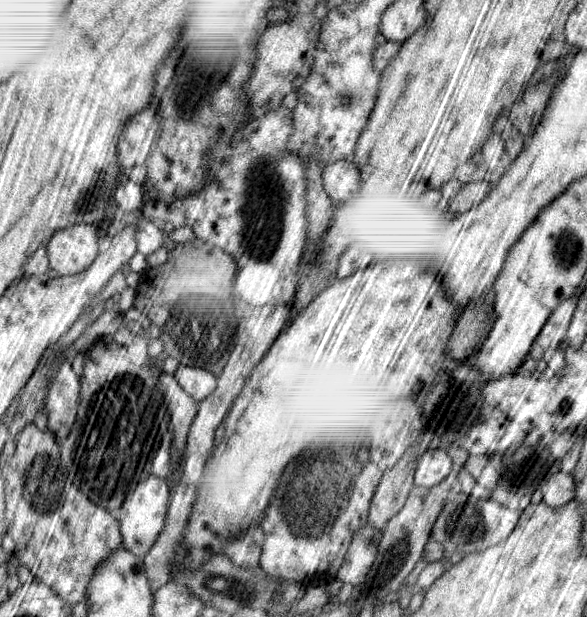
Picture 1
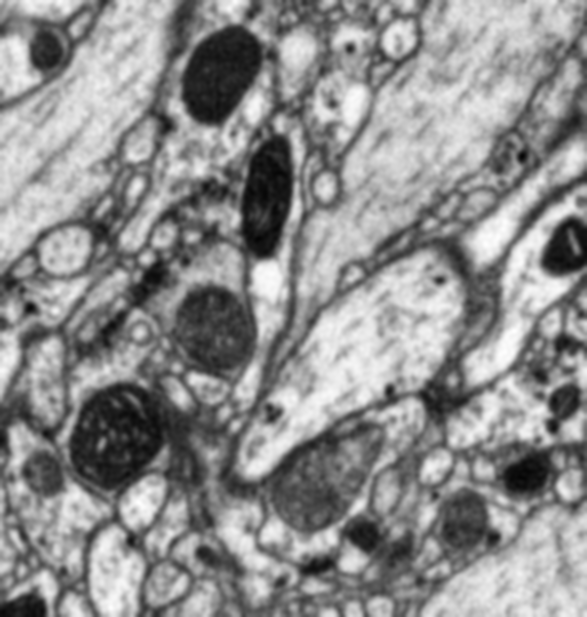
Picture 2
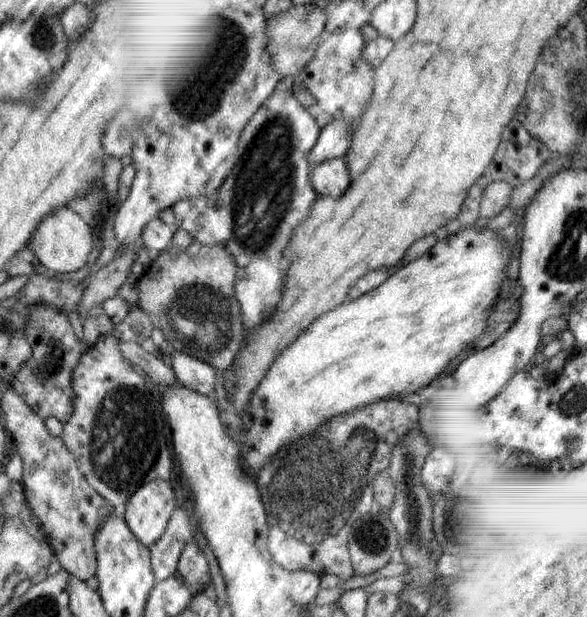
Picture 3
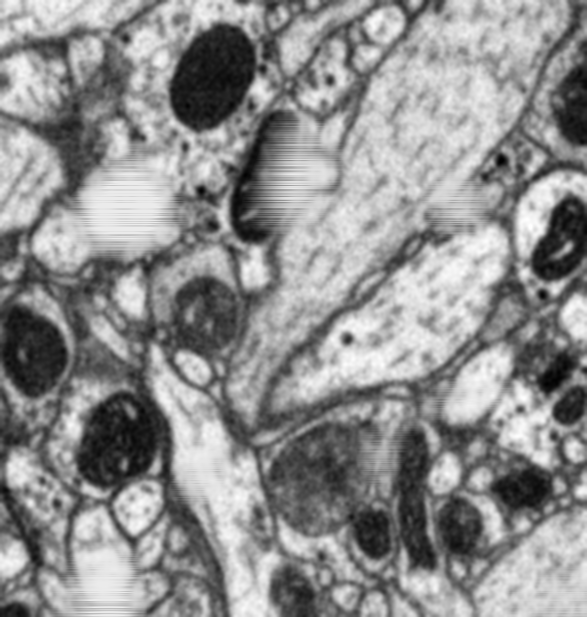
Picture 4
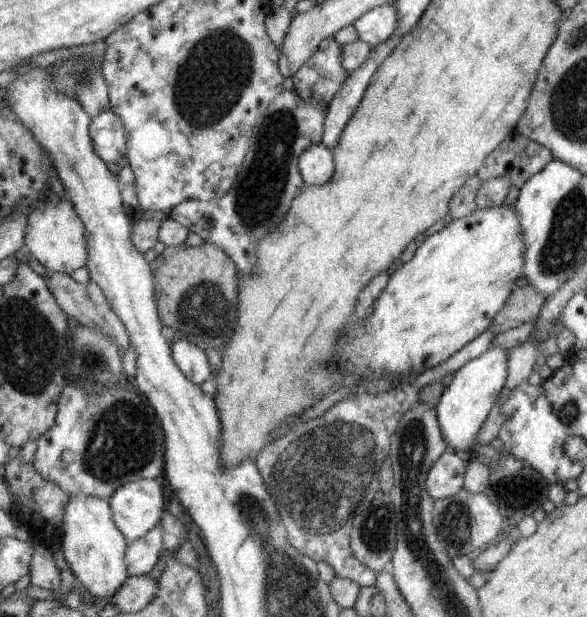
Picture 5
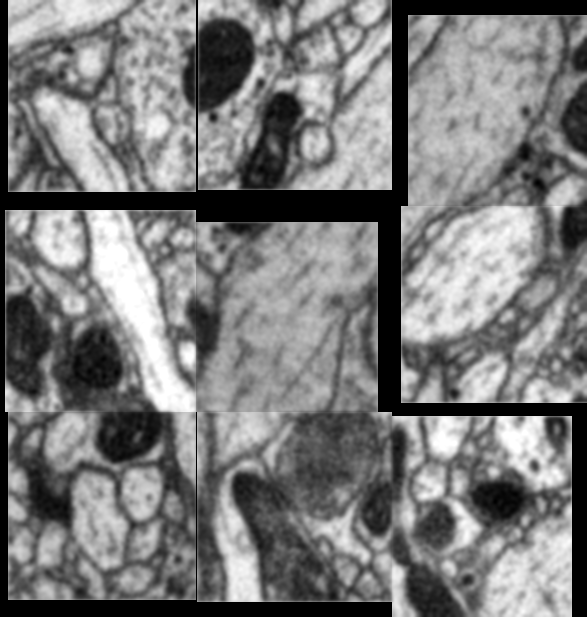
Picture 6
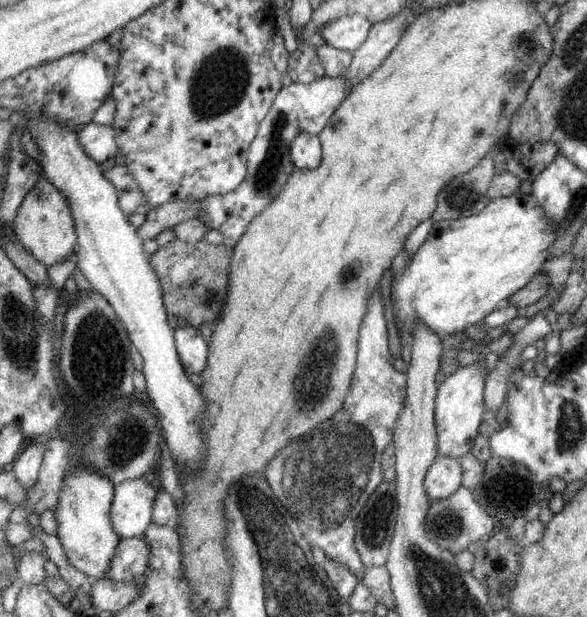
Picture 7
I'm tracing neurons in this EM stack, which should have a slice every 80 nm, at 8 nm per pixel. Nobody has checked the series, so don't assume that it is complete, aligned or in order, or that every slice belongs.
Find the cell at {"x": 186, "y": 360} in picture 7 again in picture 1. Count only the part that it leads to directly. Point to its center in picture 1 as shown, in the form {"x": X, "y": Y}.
{"x": 199, "y": 383}

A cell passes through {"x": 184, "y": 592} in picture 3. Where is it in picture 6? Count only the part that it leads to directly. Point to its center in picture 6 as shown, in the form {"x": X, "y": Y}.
{"x": 137, "y": 579}

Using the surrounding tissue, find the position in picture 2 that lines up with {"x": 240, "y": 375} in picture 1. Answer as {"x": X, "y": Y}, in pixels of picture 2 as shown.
{"x": 257, "y": 381}

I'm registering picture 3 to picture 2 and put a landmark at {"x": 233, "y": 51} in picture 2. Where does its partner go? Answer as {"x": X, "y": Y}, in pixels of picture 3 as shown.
{"x": 216, "y": 40}

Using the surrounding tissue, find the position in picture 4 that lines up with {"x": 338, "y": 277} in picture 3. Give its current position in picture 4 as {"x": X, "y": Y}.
{"x": 338, "y": 274}

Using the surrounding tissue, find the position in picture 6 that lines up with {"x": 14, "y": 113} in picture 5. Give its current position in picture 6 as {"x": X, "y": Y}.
{"x": 21, "y": 99}

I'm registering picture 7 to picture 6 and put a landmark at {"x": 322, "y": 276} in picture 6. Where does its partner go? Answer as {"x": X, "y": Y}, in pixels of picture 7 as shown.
{"x": 333, "y": 249}

